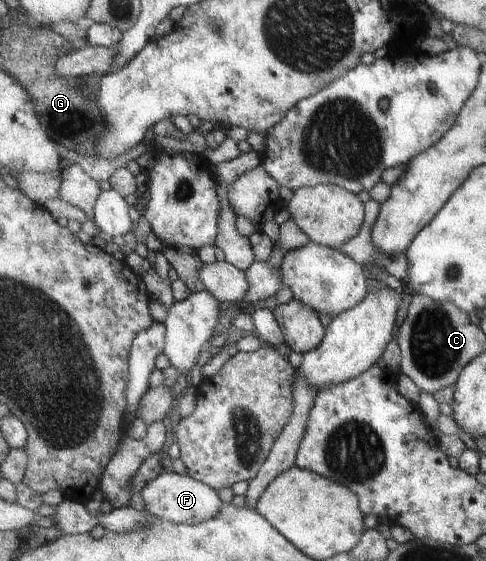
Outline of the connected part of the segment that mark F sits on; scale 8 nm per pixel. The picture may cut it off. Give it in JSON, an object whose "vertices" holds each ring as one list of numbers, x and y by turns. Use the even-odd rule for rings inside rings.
{"vertices":[[163,472,156,479,147,483,140,494,150,513,176,523,195,525,195,523,213,519,221,513,221,507,223,507,223,499,213,487,188,475,178,475,174,472]]}

